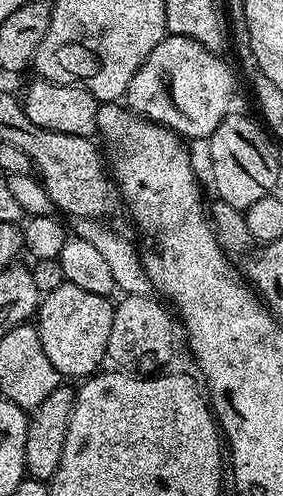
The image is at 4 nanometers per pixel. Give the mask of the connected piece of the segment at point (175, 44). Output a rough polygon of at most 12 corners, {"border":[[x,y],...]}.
{"border":[[167,35],[124,98],[179,138],[208,139],[234,73],[196,39]]}

